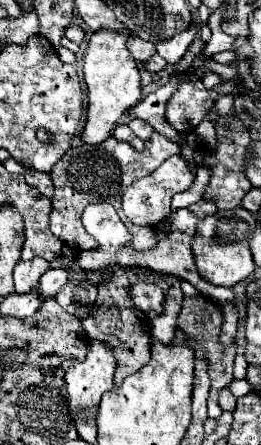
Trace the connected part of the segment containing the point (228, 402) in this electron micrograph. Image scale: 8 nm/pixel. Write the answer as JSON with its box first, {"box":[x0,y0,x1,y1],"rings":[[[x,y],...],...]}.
{"box":[219,387,237,411],"rings":[[[229,387],[221,389],[221,393],[219,393],[219,405],[221,405],[223,411],[227,411],[227,409],[235,409],[235,401],[237,401],[237,397],[229,391]]]}

